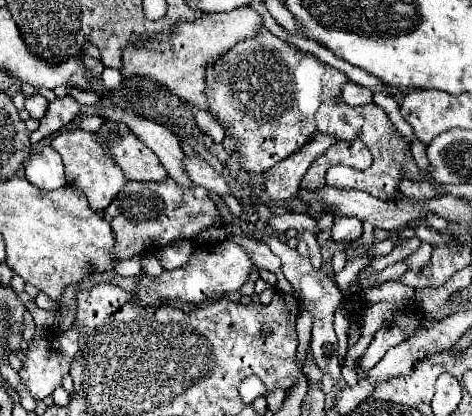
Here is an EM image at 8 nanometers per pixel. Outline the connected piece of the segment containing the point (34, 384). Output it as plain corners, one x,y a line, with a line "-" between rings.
74,326
70,330
66,330
62,336
56,336
56,334
50,334
46,338
40,338
40,340
32,340
28,344
28,350
26,350
26,360
24,360
24,368
20,370
20,378
22,382
26,384
26,388
30,390
30,394
34,398
46,398
48,394
54,392
56,386
62,384
62,376
66,372
70,372
70,364
72,364
72,358
74,354
77,354
79,350
79,333

